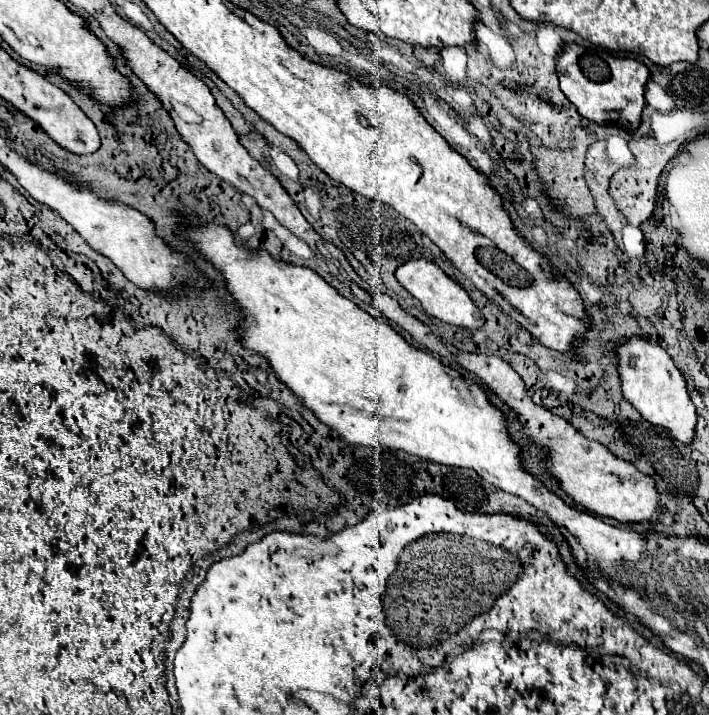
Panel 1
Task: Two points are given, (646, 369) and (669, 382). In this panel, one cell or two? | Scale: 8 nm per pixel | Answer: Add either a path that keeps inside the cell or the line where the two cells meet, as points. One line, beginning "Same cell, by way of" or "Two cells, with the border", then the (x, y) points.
Same cell, by way of (658, 378)

